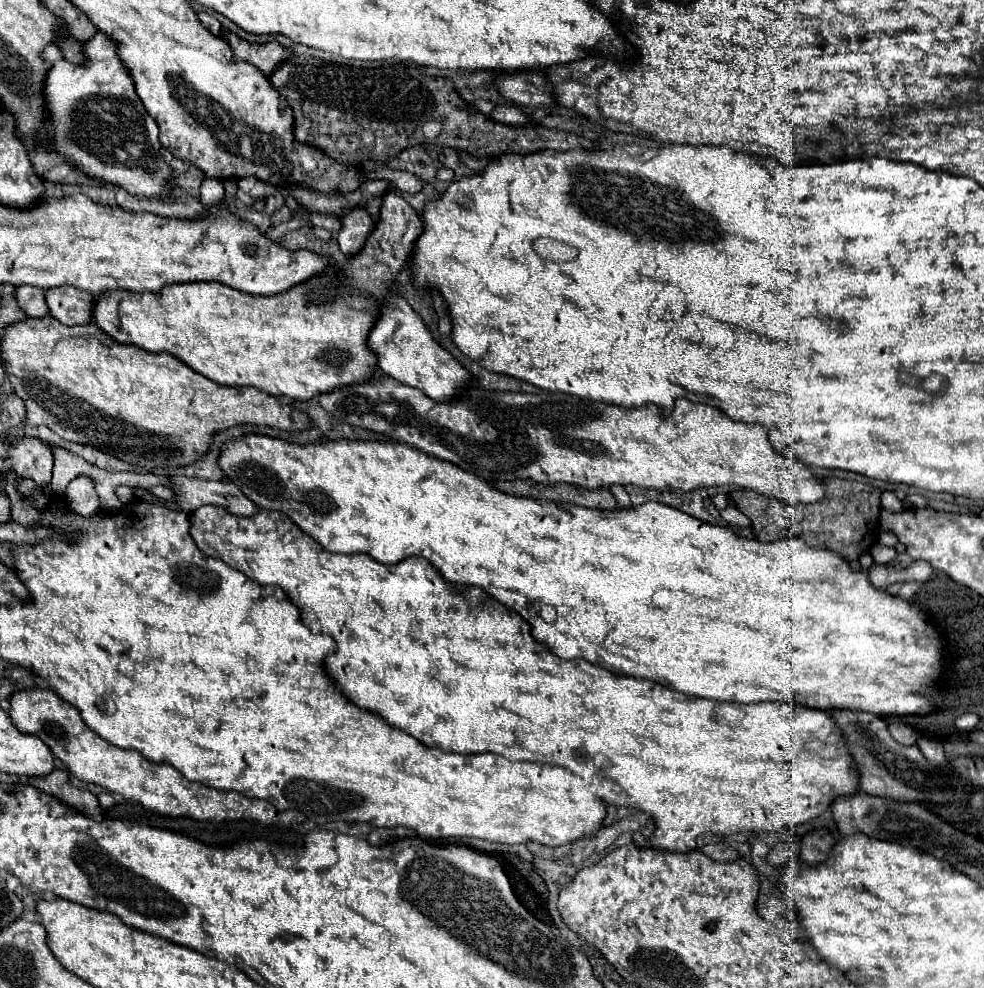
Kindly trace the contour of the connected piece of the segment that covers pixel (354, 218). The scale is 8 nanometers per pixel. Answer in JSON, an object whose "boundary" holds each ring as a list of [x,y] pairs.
{"boundary":[[[365,207],[353,209],[349,215],[341,219],[341,231],[337,235],[339,249],[347,257],[353,257],[355,253],[359,253],[361,247],[365,247],[365,241],[371,235],[371,231],[375,229],[375,223],[377,221]]]}

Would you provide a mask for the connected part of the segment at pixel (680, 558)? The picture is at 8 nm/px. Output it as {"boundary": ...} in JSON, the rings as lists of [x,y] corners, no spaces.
{"boundary":[[[247,433],[243,435],[243,439],[235,439],[235,441],[227,441],[221,449],[219,461],[217,461],[219,469],[223,471],[223,479],[235,483],[243,495],[247,499],[251,499],[259,509],[273,509],[273,511],[281,511],[285,513],[303,533],[311,535],[317,543],[321,543],[329,553],[371,553],[377,561],[381,563],[399,563],[405,557],[425,557],[441,575],[447,583],[453,583],[453,587],[461,589],[461,587],[479,587],[483,589],[491,599],[495,599],[497,603],[505,605],[507,609],[513,609],[515,613],[519,613],[529,625],[531,625],[531,633],[533,639],[541,645],[545,645],[551,653],[555,653],[561,659],[575,659],[575,657],[583,657],[615,675],[629,675],[629,677],[639,677],[639,679],[649,679],[655,683],[661,683],[673,691],[691,695],[691,697],[707,697],[707,699],[715,699],[715,701],[737,701],[737,703],[759,703],[759,701],[781,701],[781,703],[797,703],[797,705],[807,705],[811,709],[859,709],[859,711],[869,711],[875,715],[911,715],[911,713],[929,713],[933,711],[937,705],[931,703],[939,699],[937,695],[937,681],[939,681],[939,673],[943,671],[943,661],[945,661],[945,653],[943,653],[943,641],[939,639],[939,633],[935,631],[935,627],[931,627],[927,623],[927,615],[923,615],[923,611],[915,605],[909,605],[905,601],[901,601],[899,597],[889,595],[887,591],[879,591],[875,589],[868,579],[868,571],[873,564],[873,558],[870,552],[865,551],[859,555],[859,564],[861,565],[861,573],[851,571],[851,567],[847,567],[845,559],[841,555],[835,555],[833,551],[823,551],[823,549],[815,549],[815,547],[807,547],[801,539],[783,539],[783,541],[773,541],[773,543],[761,543],[757,539],[743,539],[739,535],[735,535],[729,527],[717,527],[717,525],[709,525],[703,523],[687,513],[681,513],[669,505],[663,503],[643,503],[639,507],[629,507],[629,509],[619,509],[619,511],[599,511],[599,509],[587,509],[587,507],[579,507],[579,505],[571,505],[571,503],[553,503],[553,501],[545,501],[545,499],[527,499],[527,497],[517,497],[517,495],[509,495],[503,493],[495,487],[491,487],[489,483],[481,481],[477,475],[471,475],[459,467],[455,467],[453,463],[447,461],[439,461],[435,457],[429,457],[423,451],[417,451],[413,447],[407,447],[405,443],[389,443],[389,441],[347,441],[347,439],[337,439],[337,441],[329,441],[329,443],[307,443],[307,445],[299,445],[299,443],[289,443],[277,437],[267,437],[267,435],[257,435],[257,433]]]}

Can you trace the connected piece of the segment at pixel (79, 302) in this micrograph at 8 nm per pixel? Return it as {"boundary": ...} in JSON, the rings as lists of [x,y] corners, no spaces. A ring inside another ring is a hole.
{"boundary":[[[55,287],[45,291],[49,315],[59,323],[73,327],[91,321],[91,307],[95,297],[75,287]]]}

